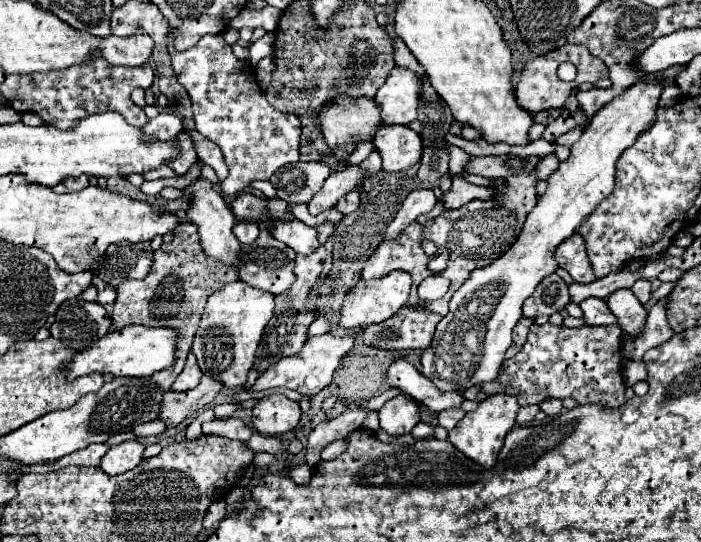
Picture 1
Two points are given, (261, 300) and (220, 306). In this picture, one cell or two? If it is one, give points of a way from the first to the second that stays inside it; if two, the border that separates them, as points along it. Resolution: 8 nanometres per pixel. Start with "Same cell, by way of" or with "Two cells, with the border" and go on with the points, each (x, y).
Same cell, by way of (240, 304)

